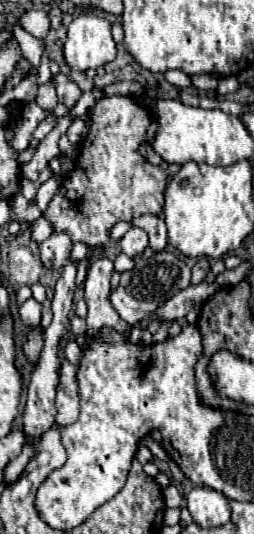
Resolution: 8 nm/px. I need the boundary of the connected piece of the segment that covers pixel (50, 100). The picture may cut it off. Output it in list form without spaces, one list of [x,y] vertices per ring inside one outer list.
[[[52,77],[48,83],[38,88],[36,103],[43,109],[52,111],[58,104],[58,99],[53,86],[54,78]]]

